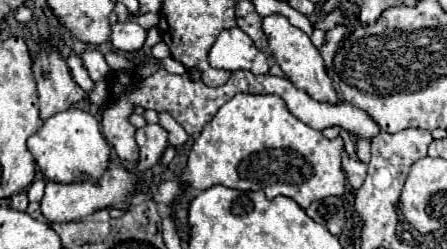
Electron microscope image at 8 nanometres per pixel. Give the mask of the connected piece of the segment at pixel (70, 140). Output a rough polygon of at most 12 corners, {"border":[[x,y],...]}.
{"border":[[84,110],[28,140],[46,180],[98,180],[112,148]]}

